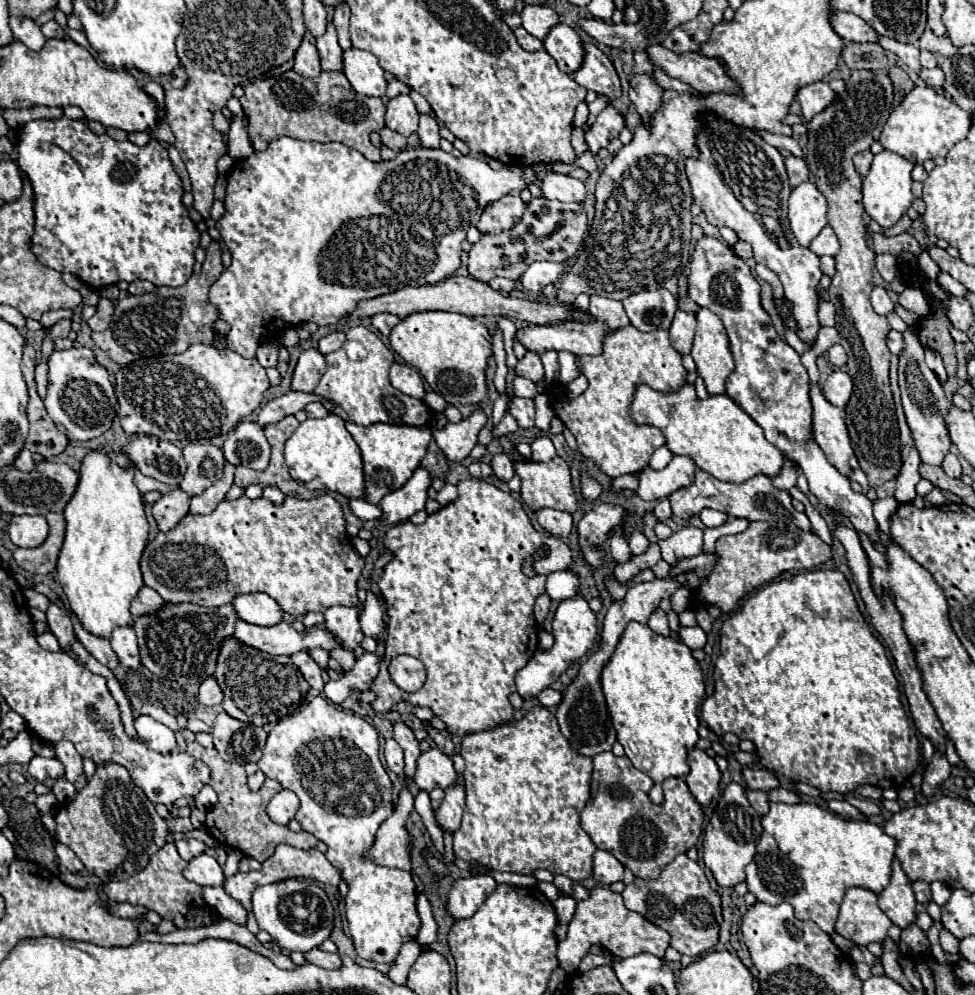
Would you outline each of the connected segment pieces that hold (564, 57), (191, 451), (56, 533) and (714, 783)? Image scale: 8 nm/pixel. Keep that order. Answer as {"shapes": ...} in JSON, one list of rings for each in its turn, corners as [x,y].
{"shapes":[[[[557,24],[549,30],[547,38],[543,40],[545,50],[555,58],[559,70],[573,74],[583,62],[583,44],[579,34],[565,24]]],[[[191,442],[183,448],[183,456],[187,460],[187,472],[179,488],[189,496],[203,494],[223,476],[223,452],[211,442]]],[[[49,512],[47,516],[47,522],[49,522],[49,536],[47,540],[37,546],[37,548],[31,548],[31,550],[23,550],[23,548],[17,548],[13,552],[13,558],[15,562],[33,572],[33,574],[49,574],[55,570],[55,564],[57,564],[57,556],[59,556],[59,550],[61,550],[61,544],[63,544],[63,536],[65,536],[65,520],[61,514],[53,514]]],[[[701,748],[689,750],[687,762],[691,766],[691,772],[687,774],[685,782],[691,790],[691,794],[697,798],[701,806],[707,806],[711,798],[719,790],[719,780],[721,780],[721,770],[717,768],[715,760]]]]}

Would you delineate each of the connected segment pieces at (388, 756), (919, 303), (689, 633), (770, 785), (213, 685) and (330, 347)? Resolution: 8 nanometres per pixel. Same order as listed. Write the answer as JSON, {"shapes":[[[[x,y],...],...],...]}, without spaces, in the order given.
{"shapes":[[[[391,738],[391,740],[387,740],[385,742],[385,760],[387,760],[387,766],[395,772],[395,774],[399,774],[399,776],[403,776],[403,750],[401,750],[401,746]]],[[[907,286],[905,292],[899,294],[899,304],[911,312],[915,312],[919,318],[925,318],[929,314],[929,304],[919,288]]],[[[693,626],[693,628],[681,628],[681,630],[679,630],[679,638],[681,638],[681,642],[685,642],[691,650],[703,648],[705,642],[707,642],[707,634],[705,634],[699,626]]],[[[743,768],[743,776],[747,782],[747,788],[751,788],[751,790],[769,792],[769,790],[779,788],[777,776],[765,768]]],[[[209,676],[201,688],[199,688],[199,702],[203,702],[205,706],[217,706],[223,700],[223,692],[217,684],[217,680],[213,680],[213,676]]],[[[331,332],[331,334],[327,334],[327,336],[323,336],[323,338],[319,340],[317,350],[325,356],[325,354],[329,354],[329,352],[339,350],[343,344],[345,344],[345,334],[343,334],[343,332]]]]}

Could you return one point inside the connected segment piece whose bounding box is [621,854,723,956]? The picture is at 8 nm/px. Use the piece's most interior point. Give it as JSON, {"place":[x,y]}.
{"place":[681,902]}

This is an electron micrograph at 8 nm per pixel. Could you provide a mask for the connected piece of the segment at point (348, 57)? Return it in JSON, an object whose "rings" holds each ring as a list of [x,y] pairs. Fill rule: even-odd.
{"rings":[[[349,48],[343,52],[343,72],[351,82],[353,90],[363,96],[383,96],[385,94],[385,72],[377,58],[359,48]]]}

